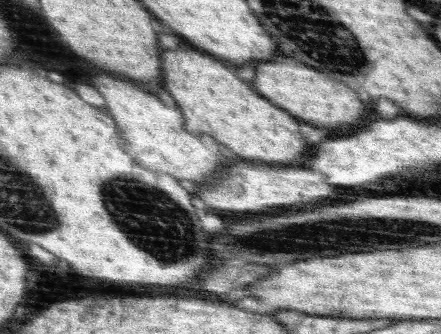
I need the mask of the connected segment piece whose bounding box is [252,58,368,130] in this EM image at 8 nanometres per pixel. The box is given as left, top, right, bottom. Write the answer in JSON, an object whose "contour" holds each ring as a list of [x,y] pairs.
{"contour":[[[278,58],[272,62],[262,62],[254,66],[256,70],[253,86],[264,98],[272,104],[290,112],[292,116],[304,120],[304,122],[314,122],[314,128],[326,128],[326,130],[350,130],[358,122],[366,118],[366,104],[360,102],[358,94],[350,90],[348,86],[320,76],[316,70],[294,62],[290,58]]]}

